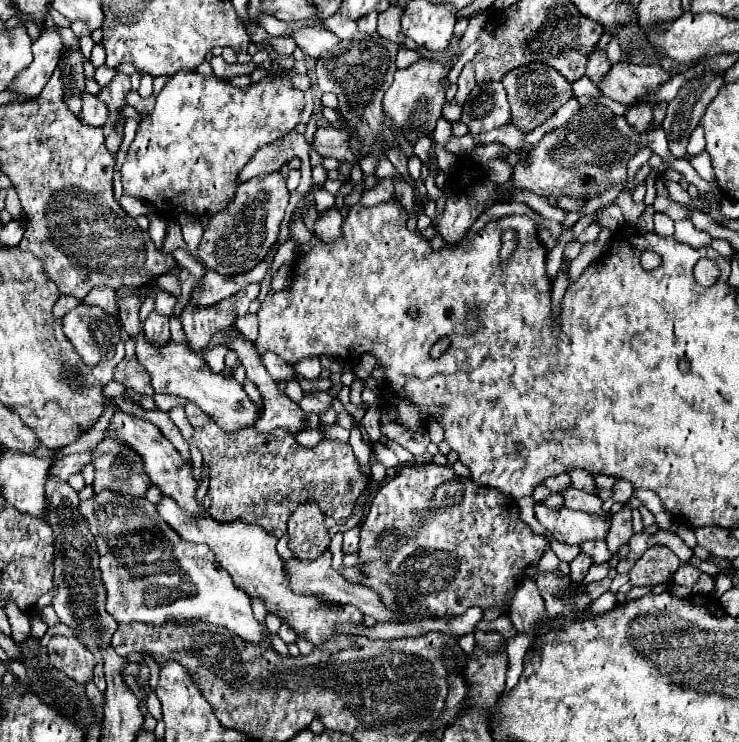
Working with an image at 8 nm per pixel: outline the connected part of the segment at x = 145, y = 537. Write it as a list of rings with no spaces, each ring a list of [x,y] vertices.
[[[103,490],[99,494],[95,494],[91,500],[87,502],[81,502],[79,504],[79,514],[87,520],[89,524],[89,530],[95,538],[95,544],[97,544],[97,550],[99,550],[99,568],[101,568],[101,578],[105,582],[105,588],[107,588],[107,612],[117,620],[117,622],[143,622],[143,624],[165,624],[165,622],[181,622],[181,624],[199,624],[199,622],[207,622],[207,624],[215,624],[215,626],[223,626],[223,628],[229,628],[229,632],[241,636],[243,640],[265,640],[265,644],[269,644],[269,638],[267,638],[267,628],[261,626],[255,618],[253,618],[253,610],[251,610],[251,600],[249,600],[249,594],[243,590],[243,588],[237,588],[231,580],[231,576],[217,564],[213,552],[205,546],[205,544],[193,544],[193,542],[187,542],[187,540],[181,540],[177,536],[177,532],[173,532],[173,528],[169,524],[165,524],[165,520],[161,520],[161,516],[157,514],[155,506],[147,500],[147,498],[137,498],[137,496],[123,496],[123,494],[117,494],[117,492],[111,492],[111,490]]]

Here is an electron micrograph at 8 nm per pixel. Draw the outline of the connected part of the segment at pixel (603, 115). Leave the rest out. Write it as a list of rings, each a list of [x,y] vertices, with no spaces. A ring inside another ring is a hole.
[[[589,104],[581,108],[573,118],[543,136],[543,140],[531,150],[527,158],[527,166],[519,162],[515,166],[515,178],[513,184],[505,184],[507,192],[519,190],[531,190],[537,196],[571,196],[571,198],[593,198],[603,194],[613,184],[621,184],[627,178],[627,162],[635,152],[641,148],[649,148],[655,154],[662,157],[670,169],[681,173],[689,184],[693,184],[699,191],[699,196],[711,195],[720,201],[723,192],[716,182],[707,182],[691,166],[687,158],[676,159],[668,148],[665,132],[661,128],[647,130],[643,134],[637,134],[623,116],[615,116],[607,106],[603,104]]]

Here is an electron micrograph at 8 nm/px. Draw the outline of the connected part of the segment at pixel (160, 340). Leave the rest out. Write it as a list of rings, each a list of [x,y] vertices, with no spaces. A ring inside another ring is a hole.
[[[151,312],[149,318],[145,320],[143,330],[145,330],[145,337],[147,340],[157,346],[162,346],[171,340],[169,316],[163,316],[163,314]]]

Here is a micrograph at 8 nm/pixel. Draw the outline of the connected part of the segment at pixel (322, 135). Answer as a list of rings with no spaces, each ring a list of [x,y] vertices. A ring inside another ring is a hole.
[[[335,126],[317,128],[313,146],[321,156],[331,156],[337,158],[339,162],[349,162],[353,158],[349,148],[349,138],[351,136],[345,128],[335,128]]]

